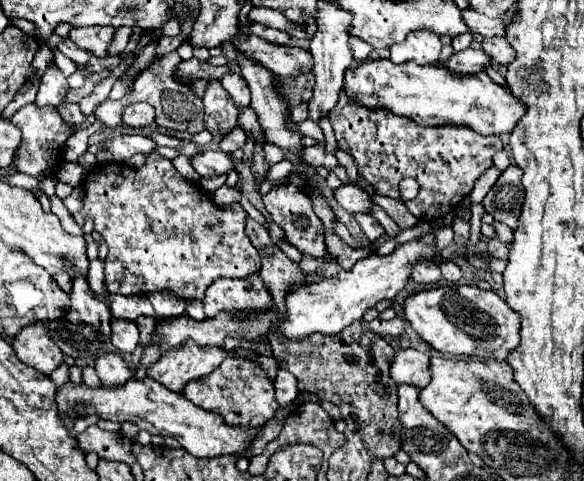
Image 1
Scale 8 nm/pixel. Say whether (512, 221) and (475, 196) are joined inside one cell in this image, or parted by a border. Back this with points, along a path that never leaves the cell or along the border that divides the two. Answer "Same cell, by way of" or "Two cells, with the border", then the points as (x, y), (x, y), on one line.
Two cells, with the border (482, 204), (484, 197), (490, 192), (498, 177), (500, 177), (501, 172)

